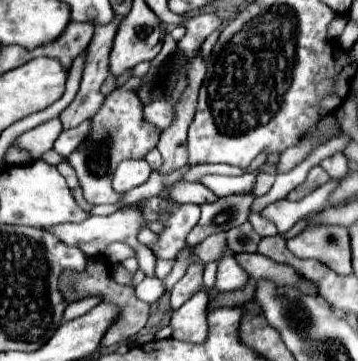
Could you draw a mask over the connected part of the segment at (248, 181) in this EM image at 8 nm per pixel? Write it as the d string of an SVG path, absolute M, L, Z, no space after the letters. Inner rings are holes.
M244 173L240 177L220 177L220 175L206 175L202 179L202 185L212 189L218 197L226 195L246 195L254 189L256 175L254 173Z

